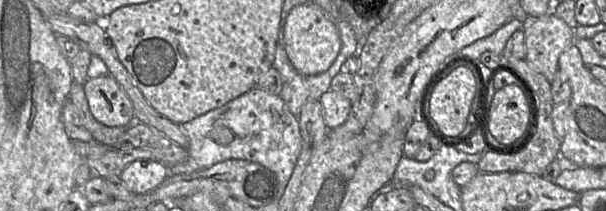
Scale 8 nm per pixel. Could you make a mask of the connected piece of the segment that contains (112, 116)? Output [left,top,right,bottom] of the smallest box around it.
[83,74,135,127]

